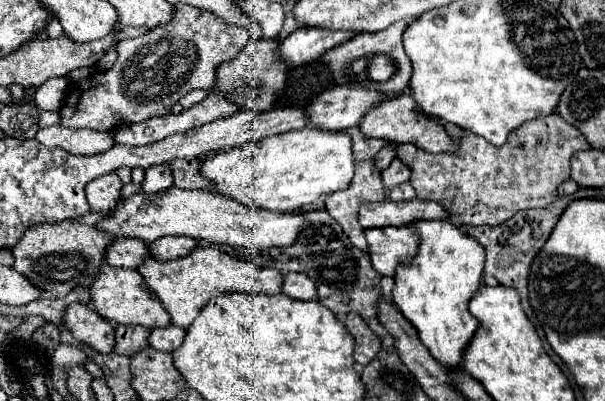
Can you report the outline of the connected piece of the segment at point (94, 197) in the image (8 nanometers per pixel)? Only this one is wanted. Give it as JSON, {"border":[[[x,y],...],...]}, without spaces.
{"border":[[[115,173],[89,181],[89,185],[85,187],[85,193],[91,209],[99,213],[109,213],[121,199],[121,187],[123,183]]]}

